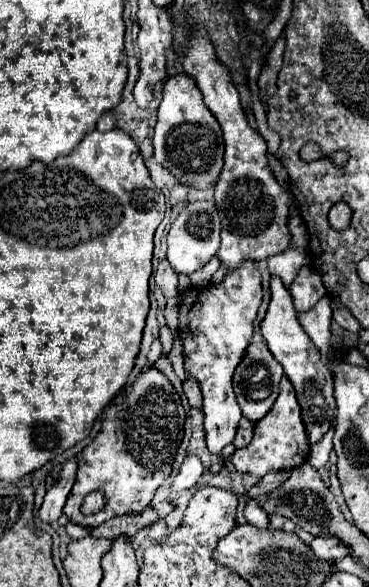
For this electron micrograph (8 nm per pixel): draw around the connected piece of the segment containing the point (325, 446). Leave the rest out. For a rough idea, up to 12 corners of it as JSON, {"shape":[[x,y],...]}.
{"shape":[[334,427],[310,447],[307,461],[316,469],[325,466],[333,448]]}

